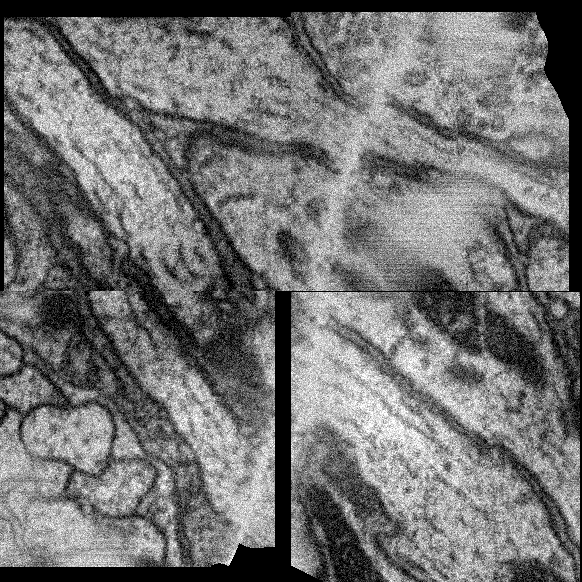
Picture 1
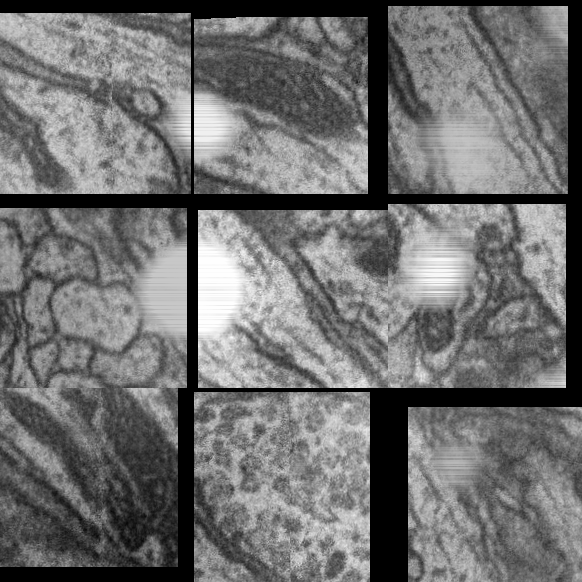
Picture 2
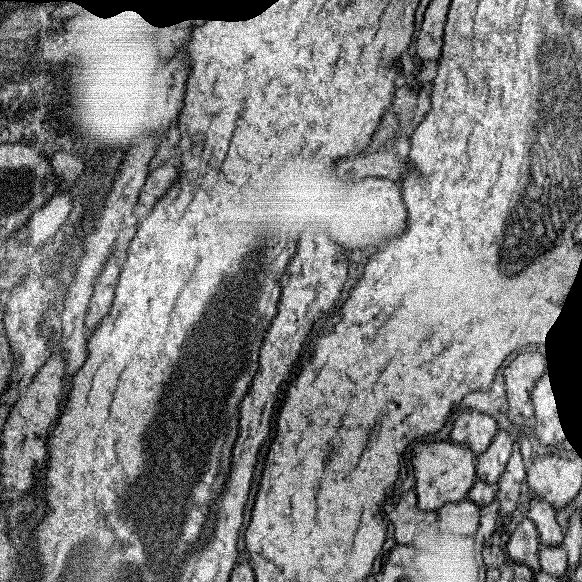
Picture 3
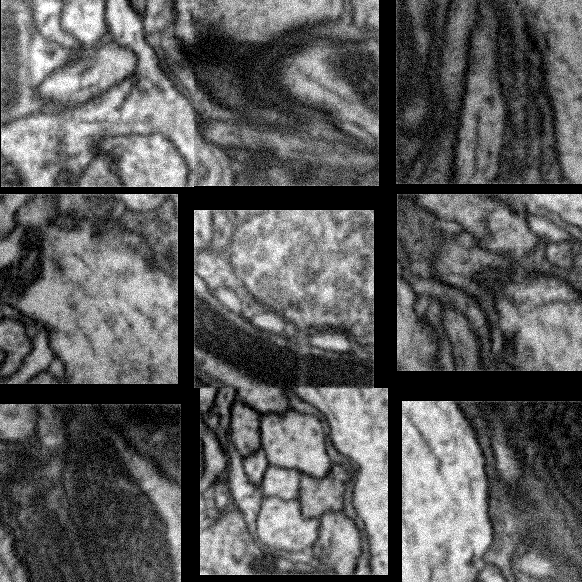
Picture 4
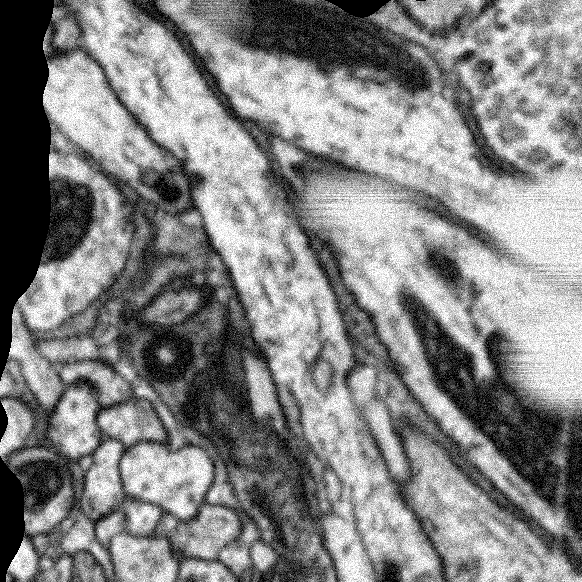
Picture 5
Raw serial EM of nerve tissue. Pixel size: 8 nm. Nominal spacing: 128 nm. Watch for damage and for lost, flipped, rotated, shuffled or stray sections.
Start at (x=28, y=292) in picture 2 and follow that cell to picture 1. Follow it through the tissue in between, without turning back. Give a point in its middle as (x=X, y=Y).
(x=5, y=448)

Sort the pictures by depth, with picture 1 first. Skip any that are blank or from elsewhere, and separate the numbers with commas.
1, 5, 2, 4, 3

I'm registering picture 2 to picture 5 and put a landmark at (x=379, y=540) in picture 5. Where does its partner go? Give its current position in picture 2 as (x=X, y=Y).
(x=504, y=163)

